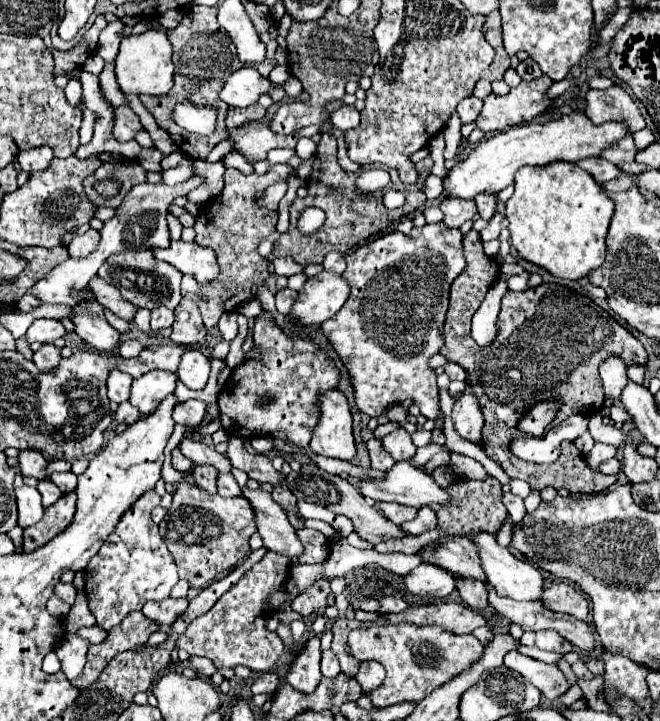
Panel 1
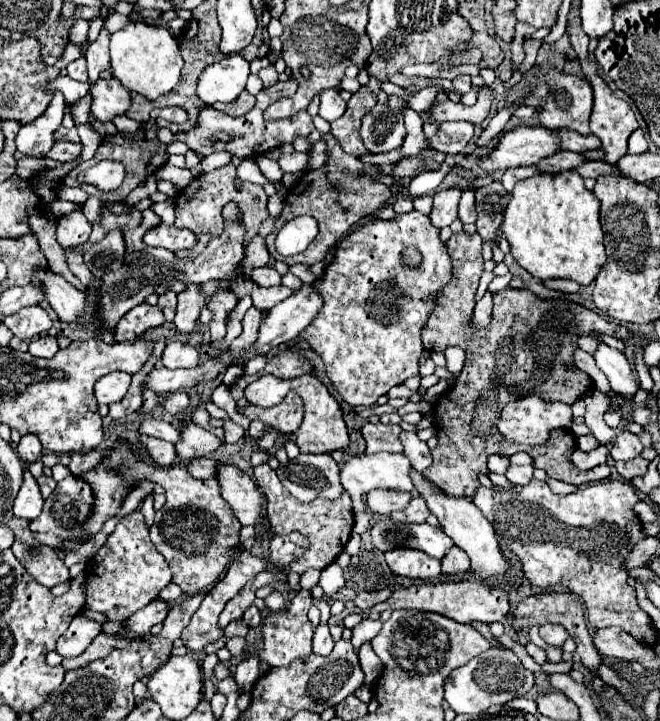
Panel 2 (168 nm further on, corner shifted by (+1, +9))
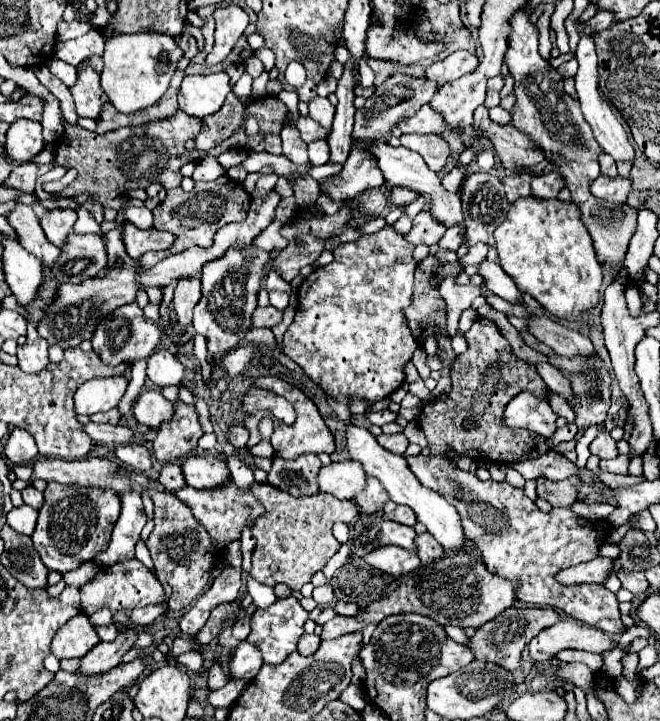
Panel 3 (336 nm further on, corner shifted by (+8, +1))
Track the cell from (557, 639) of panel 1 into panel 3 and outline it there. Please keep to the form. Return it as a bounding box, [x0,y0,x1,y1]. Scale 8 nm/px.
[528,620,616,662]

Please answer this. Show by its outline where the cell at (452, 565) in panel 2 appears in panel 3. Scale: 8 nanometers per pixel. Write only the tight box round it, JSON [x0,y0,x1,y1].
[418,532,444,566]

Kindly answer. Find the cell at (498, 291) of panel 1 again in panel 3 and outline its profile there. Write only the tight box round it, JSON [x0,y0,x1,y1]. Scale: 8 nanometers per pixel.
[460,308,478,332]

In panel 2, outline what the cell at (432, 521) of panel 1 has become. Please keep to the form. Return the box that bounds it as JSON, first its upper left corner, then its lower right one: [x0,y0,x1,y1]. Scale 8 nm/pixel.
[391,496,429,524]

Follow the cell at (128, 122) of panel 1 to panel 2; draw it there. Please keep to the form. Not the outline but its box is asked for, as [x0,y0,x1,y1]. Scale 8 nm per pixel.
[89,78,131,122]

